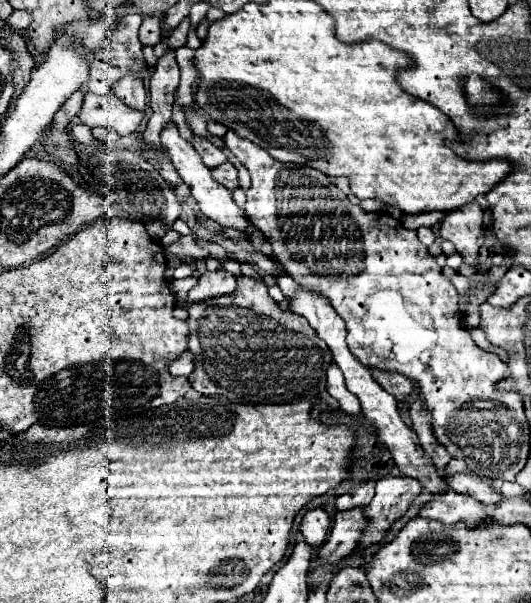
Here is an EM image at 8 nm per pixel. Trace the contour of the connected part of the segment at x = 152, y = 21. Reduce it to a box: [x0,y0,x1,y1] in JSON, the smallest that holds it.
[139,16,161,46]

